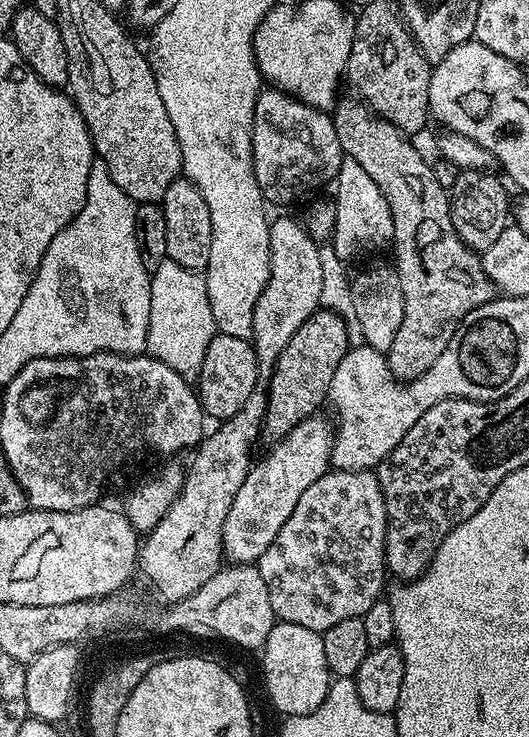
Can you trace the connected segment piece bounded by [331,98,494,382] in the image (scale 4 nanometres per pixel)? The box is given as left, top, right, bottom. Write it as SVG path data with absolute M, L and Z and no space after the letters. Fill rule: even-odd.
M356 98L341 99L331 117L334 130L338 134L340 149L345 157L358 162L358 166L362 166L362 170L366 170L366 174L374 178L374 186L382 190L382 198L386 198L386 206L390 206L390 218L394 218L394 234L390 248L391 251L396 251L394 267L398 282L402 282L404 313L402 326L398 326L398 334L394 334L394 342L390 342L386 355L393 381L417 380L426 374L426 370L430 370L430 366L434 366L434 362L438 362L438 354L446 350L450 338L456 335L456 327L462 323L464 316L470 314L470 310L494 299L494 289L490 278L484 272L481 257L467 248L454 230L449 193L442 186L438 186L438 178L434 174L432 164L424 161L423 154L408 141L411 139Z

